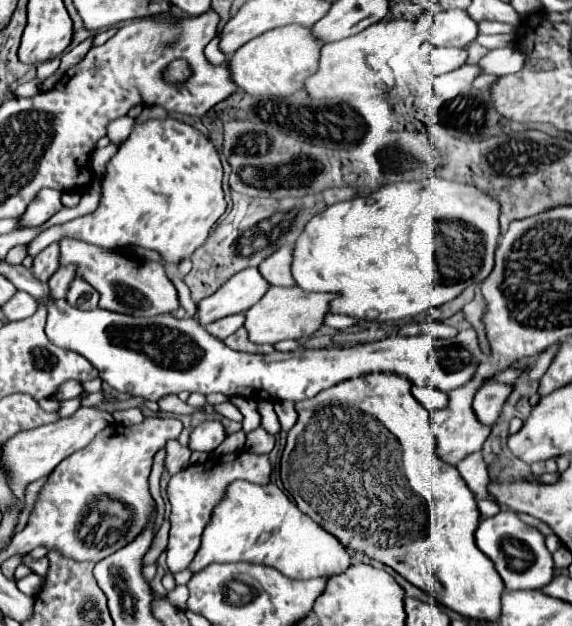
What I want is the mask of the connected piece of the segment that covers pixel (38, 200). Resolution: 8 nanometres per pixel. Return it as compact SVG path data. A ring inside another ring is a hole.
M44 188L44 190L40 190L38 196L28 204L26 212L18 218L18 220L20 220L20 226L22 226L22 228L42 226L42 224L48 222L60 208L62 208L60 192L58 192L58 190Z

